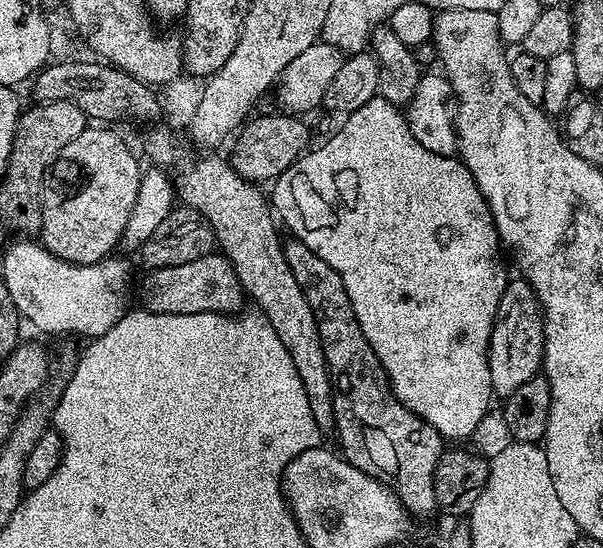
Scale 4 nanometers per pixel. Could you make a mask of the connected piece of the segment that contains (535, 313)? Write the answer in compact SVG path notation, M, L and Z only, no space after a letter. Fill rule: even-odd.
M521 278L511 279L500 298L498 319L490 335L490 377L494 396L505 398L516 394L524 382L542 372L544 358L544 326L542 303L536 298L532 286Z

